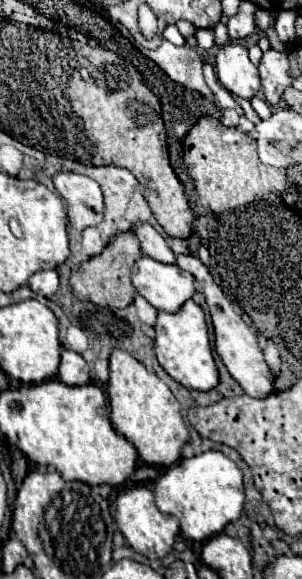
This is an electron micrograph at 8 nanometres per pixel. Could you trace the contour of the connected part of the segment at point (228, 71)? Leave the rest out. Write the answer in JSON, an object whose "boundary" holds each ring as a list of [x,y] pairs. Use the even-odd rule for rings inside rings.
{"boundary":[[[227,44],[217,54],[217,78],[231,94],[251,100],[259,90],[259,72],[247,56],[247,48],[241,44]]]}

